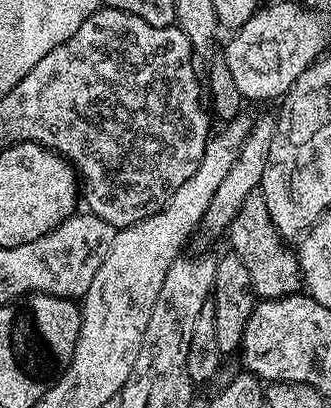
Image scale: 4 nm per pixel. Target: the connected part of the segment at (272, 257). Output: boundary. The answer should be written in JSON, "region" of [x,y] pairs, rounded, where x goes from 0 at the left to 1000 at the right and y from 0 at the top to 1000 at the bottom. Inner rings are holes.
{"region":[[[785,466],[746,475],[731,495],[728,512],[695,547],[686,564],[686,583],[698,600],[695,613],[740,647],[752,664],[755,689],[773,730],[846,733],[852,725],[894,721],[909,703],[909,667],[903,659],[900,627],[843,574],[825,551],[822,532],[813,529],[810,502]]]}

